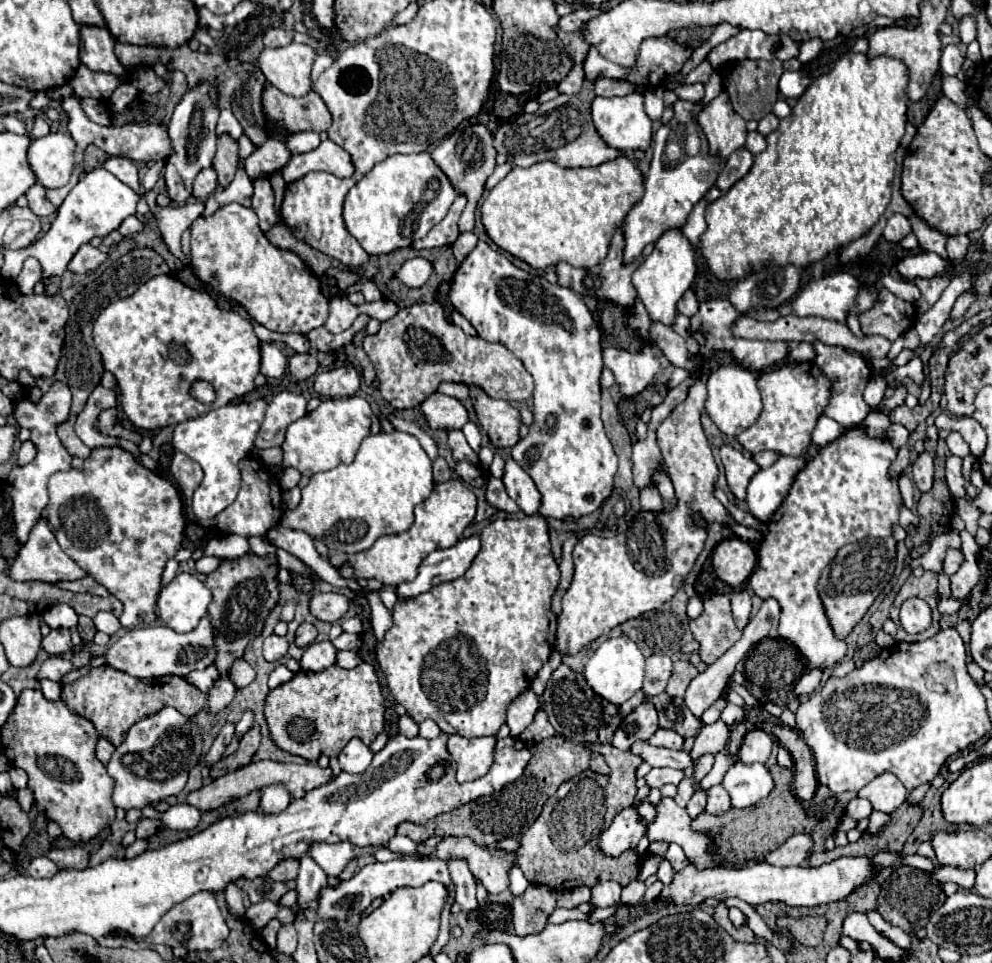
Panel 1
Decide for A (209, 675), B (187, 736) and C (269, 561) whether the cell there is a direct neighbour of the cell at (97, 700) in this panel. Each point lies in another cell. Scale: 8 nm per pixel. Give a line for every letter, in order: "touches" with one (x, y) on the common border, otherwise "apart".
A: touches (195, 686)
B: touches (153, 714)
C: touches (205, 702)

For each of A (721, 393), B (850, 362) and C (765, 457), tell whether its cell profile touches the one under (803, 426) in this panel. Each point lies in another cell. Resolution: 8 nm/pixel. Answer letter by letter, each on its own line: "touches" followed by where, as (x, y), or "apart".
A: touches (762, 406)
B: touches (828, 380)
C: touches (770, 450)

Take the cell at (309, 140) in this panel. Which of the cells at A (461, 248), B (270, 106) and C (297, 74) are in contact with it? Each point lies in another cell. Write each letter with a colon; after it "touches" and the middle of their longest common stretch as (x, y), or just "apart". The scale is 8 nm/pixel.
A: apart
B: touches (304, 130)
C: apart

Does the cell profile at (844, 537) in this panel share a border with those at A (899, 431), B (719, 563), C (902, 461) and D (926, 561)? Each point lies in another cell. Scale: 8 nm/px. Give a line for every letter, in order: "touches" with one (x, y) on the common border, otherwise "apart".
A: touches (890, 443)
B: touches (756, 564)
C: touches (890, 465)
D: apart

